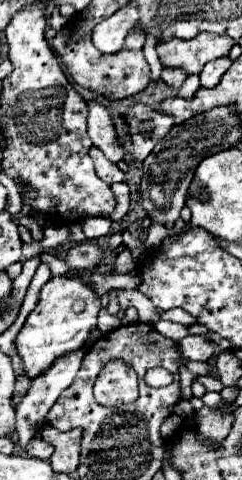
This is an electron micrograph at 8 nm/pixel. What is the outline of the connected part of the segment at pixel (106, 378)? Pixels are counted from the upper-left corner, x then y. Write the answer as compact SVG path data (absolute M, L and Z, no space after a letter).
M121 360L105 364L95 380L95 400L107 408L121 408L137 400L137 374Z

